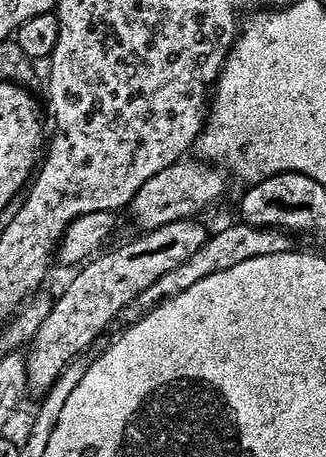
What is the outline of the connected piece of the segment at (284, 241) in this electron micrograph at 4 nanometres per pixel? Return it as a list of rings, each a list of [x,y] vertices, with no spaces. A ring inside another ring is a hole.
[[[245,221],[237,222],[220,228],[215,234],[213,232],[204,245],[196,253],[192,253],[187,261],[169,270],[168,273],[164,273],[163,277],[158,278],[144,293],[138,295],[137,304],[146,307],[144,309],[155,308],[162,301],[179,295],[184,289],[191,288],[204,277],[224,269],[232,269],[232,265],[240,265],[240,261],[248,261],[253,255],[267,255],[291,250],[291,236],[287,232],[276,227],[254,227]]]

